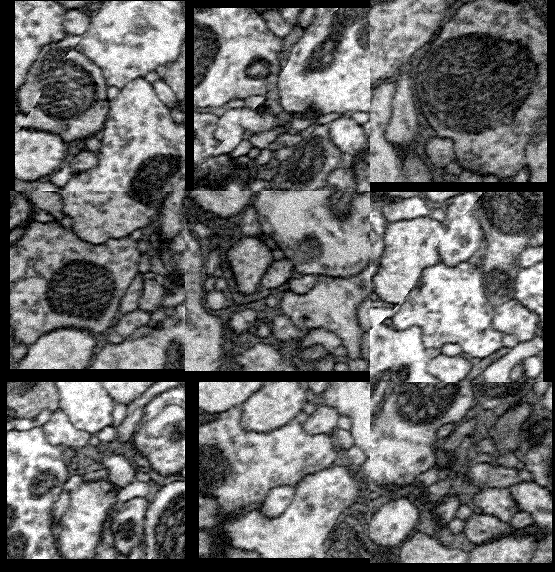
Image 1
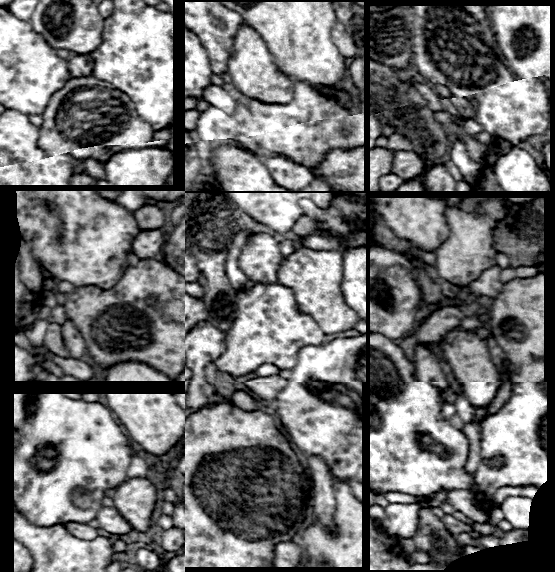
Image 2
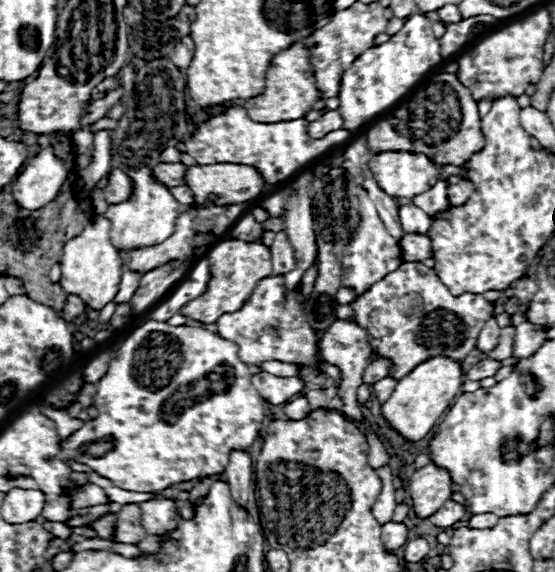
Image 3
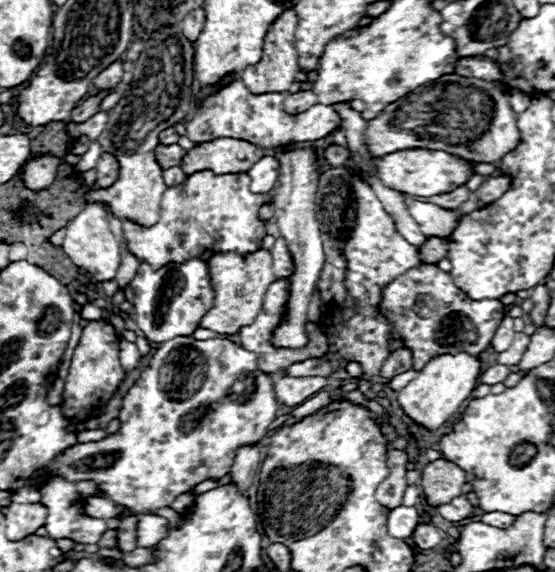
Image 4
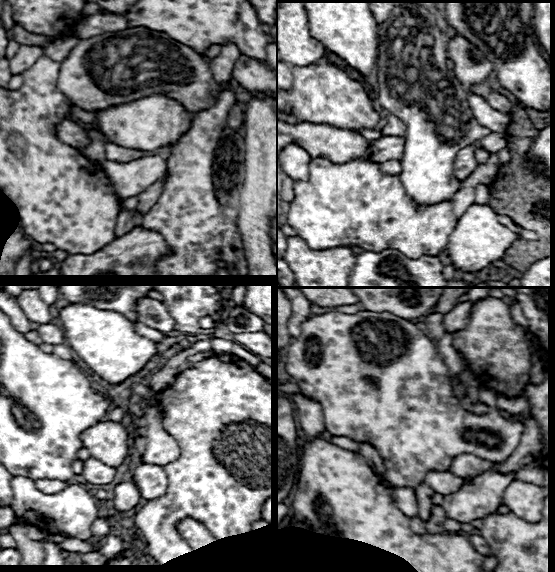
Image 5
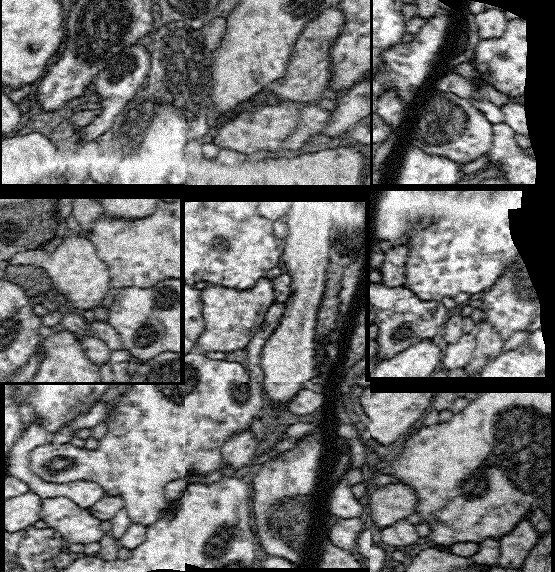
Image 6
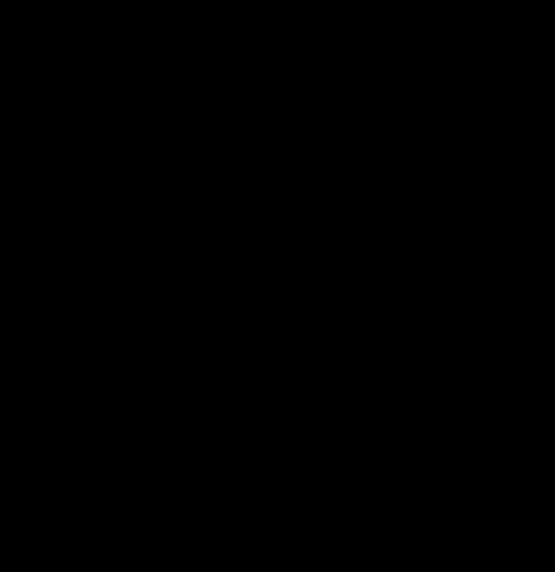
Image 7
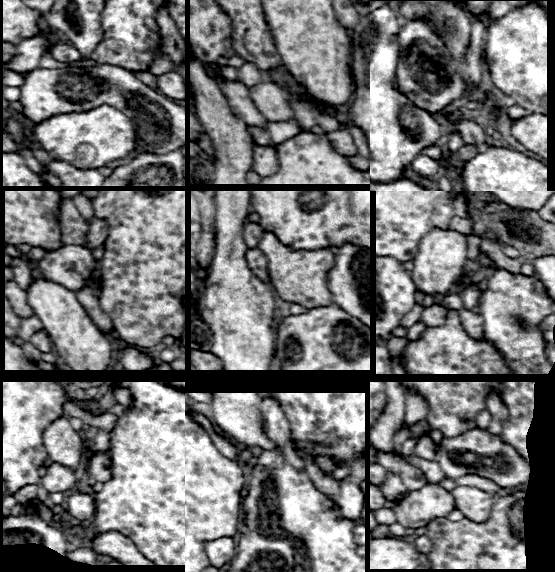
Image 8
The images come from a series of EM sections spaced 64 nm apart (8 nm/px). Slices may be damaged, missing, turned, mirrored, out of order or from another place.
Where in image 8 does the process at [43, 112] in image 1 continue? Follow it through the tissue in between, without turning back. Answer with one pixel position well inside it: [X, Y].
[161, 127]

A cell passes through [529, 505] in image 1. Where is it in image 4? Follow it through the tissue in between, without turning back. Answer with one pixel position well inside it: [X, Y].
[221, 156]

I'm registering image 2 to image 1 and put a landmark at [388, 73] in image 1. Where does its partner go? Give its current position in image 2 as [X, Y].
[338, 475]

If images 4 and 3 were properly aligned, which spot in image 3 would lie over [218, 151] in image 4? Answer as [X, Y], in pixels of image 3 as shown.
[232, 175]

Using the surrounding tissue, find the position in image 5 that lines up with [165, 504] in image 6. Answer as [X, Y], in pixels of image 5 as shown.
[379, 465]

